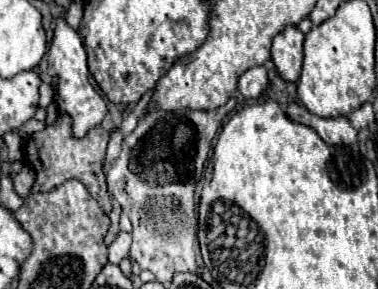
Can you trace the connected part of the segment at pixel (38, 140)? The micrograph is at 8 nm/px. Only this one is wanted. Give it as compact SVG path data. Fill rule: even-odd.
M61 114L43 132L35 132L31 136L31 142L35 146L25 146L23 160L35 172L33 192L49 192L51 188L57 188L63 182L75 178L91 190L91 196L95 200L99 200L99 206L103 208L103 214L107 214L107 216L111 214L111 196L107 196L107 188L97 176L97 174L103 172L103 158L105 158L105 148L107 148L107 142L109 142L109 132L103 126L97 126L85 138L77 140L77 138L71 138L71 120L65 114Z

